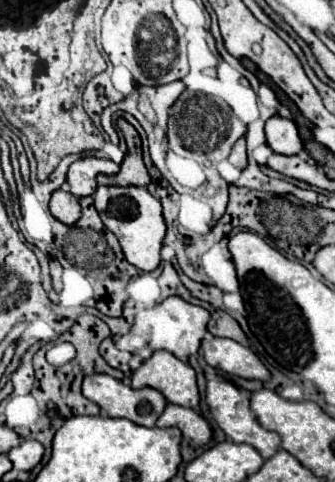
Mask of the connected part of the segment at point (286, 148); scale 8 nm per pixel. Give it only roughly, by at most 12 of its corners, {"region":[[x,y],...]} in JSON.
{"region":[[271,117],[265,123],[267,145],[275,153],[303,151],[297,125]]}

